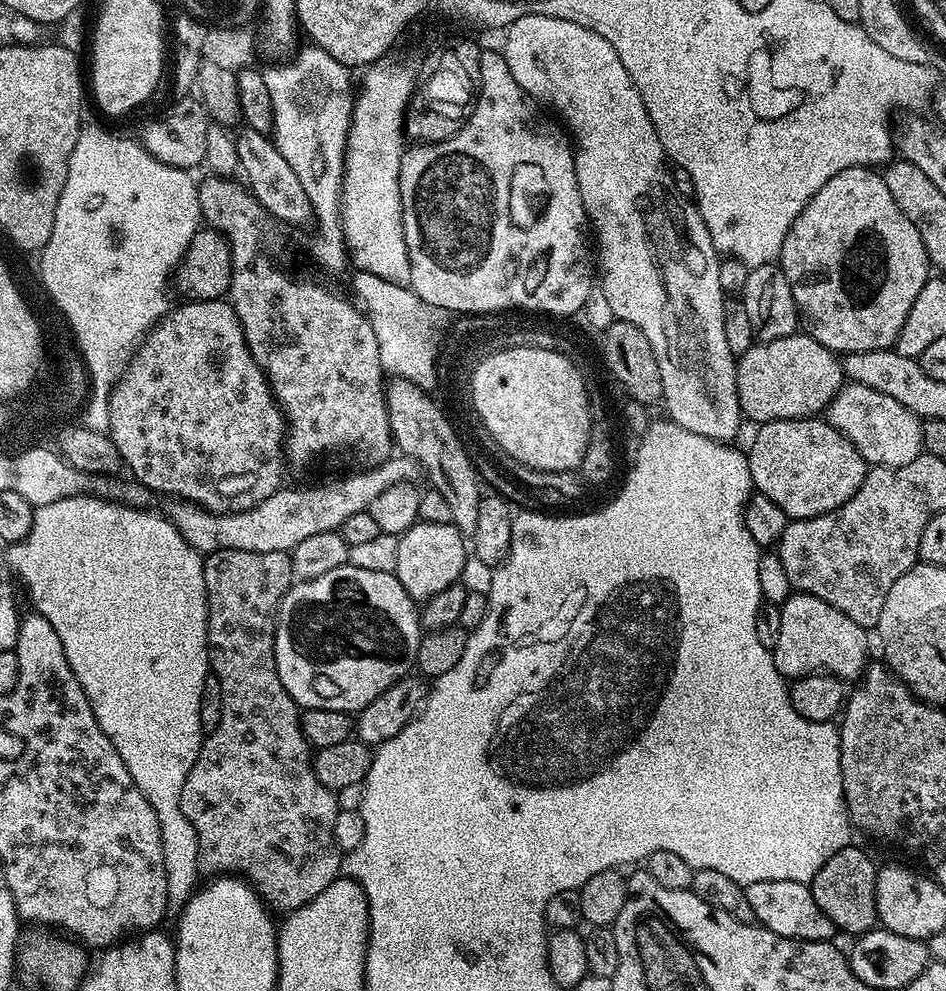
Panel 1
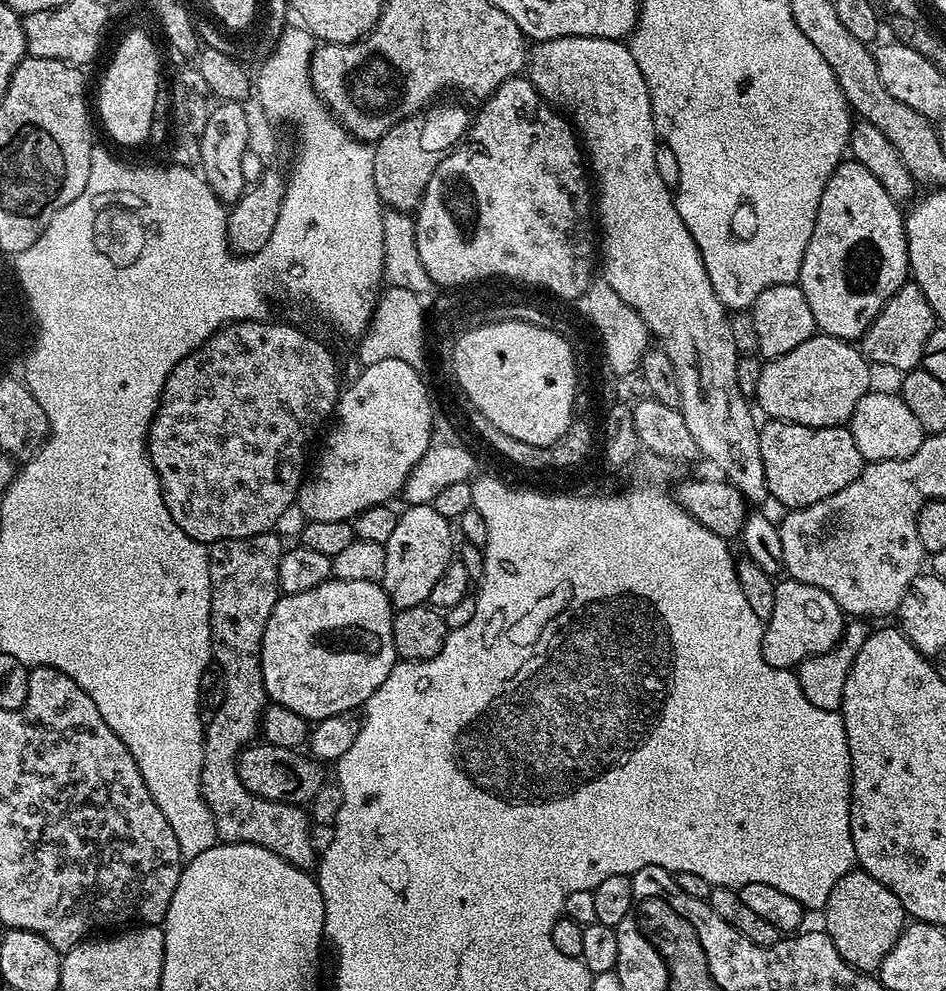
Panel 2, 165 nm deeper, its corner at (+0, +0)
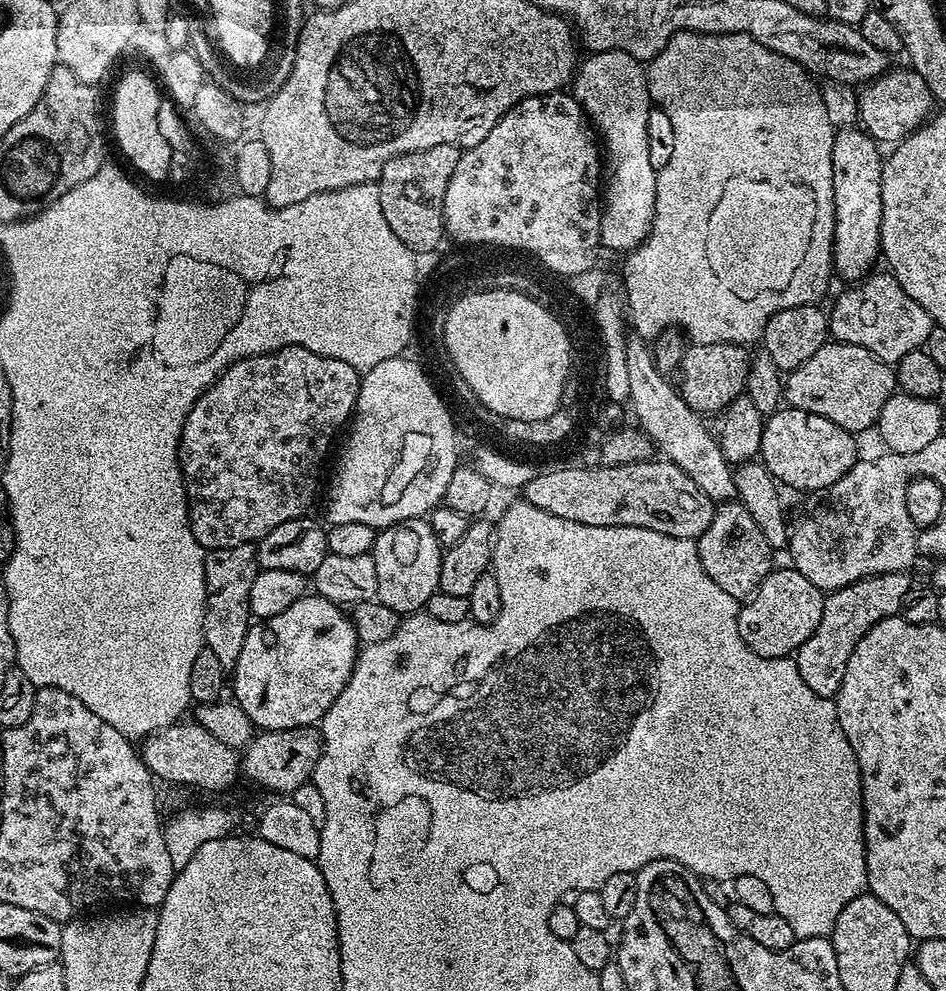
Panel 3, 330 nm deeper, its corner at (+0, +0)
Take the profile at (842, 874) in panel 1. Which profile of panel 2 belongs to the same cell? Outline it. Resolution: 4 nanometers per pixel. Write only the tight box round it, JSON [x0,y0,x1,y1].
[822,870,906,974]

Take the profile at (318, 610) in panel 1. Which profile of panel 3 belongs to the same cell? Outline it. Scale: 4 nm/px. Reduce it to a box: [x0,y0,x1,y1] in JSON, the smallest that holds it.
[230,594,358,732]

